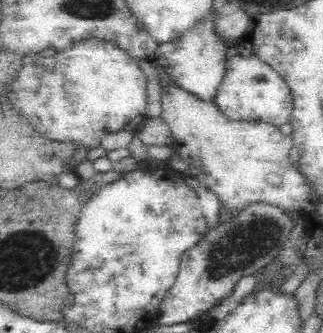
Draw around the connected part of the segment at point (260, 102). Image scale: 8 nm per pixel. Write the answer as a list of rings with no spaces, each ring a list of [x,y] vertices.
[[[247,47],[239,55],[227,57],[225,75],[214,93],[214,104],[229,121],[262,122],[279,127],[290,122],[294,103],[286,80]]]

